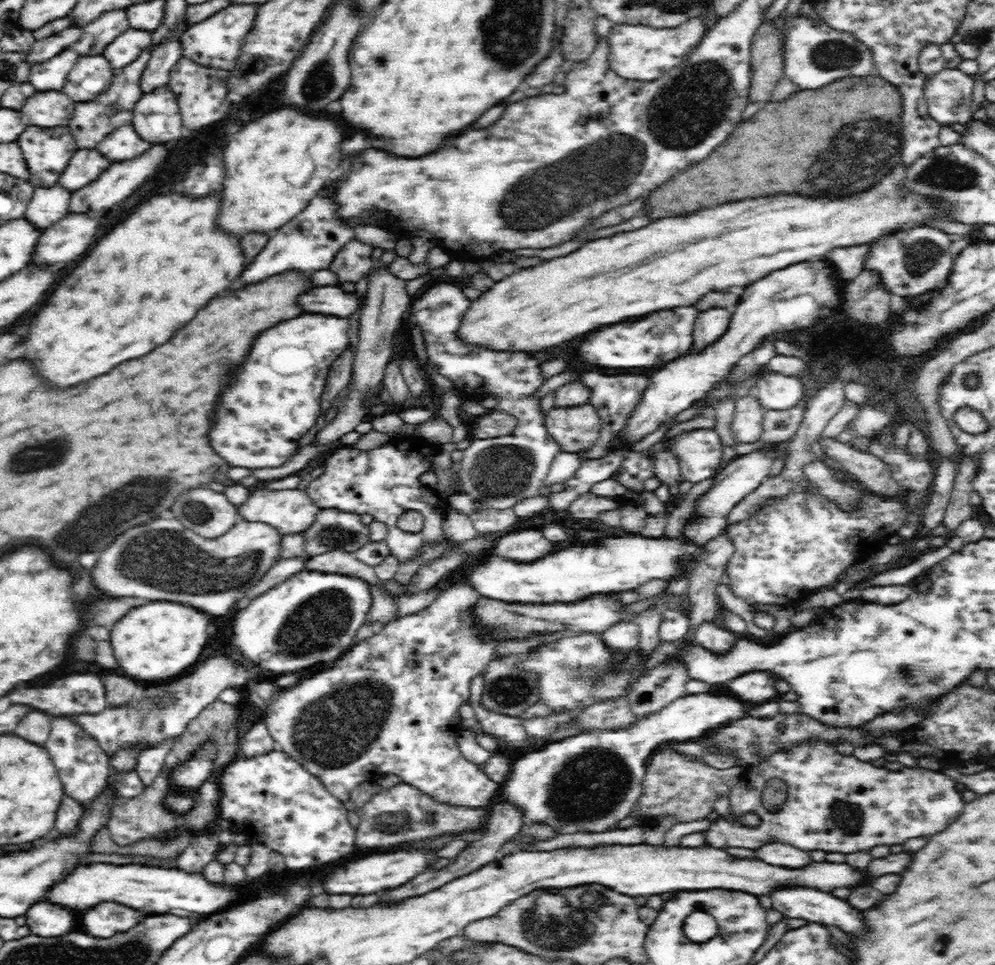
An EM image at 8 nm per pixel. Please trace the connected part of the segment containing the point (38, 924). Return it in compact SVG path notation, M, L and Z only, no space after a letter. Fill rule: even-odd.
M38 902L26 912L26 926L34 936L58 938L74 928L72 910L52 902Z

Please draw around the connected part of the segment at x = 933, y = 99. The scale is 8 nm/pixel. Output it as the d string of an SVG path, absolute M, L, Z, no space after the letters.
M944 68L934 73L923 88L929 115L941 124L960 122L966 124L972 119L973 92L975 81L971 75L958 69Z

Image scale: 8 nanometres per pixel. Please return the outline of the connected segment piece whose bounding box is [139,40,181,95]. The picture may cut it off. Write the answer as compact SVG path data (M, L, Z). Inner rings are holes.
M178 40L166 42L166 46L158 46L152 52L152 60L148 64L148 68L144 70L142 78L140 78L140 90L145 94L150 94L162 86L168 86L170 71L180 60L180 44Z

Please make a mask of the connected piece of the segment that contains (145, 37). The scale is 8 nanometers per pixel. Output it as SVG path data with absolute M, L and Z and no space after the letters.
M128 30L122 36L118 36L108 48L104 50L106 60L112 64L112 68L124 68L132 60L138 58L138 54L150 44L150 32L144 30Z

